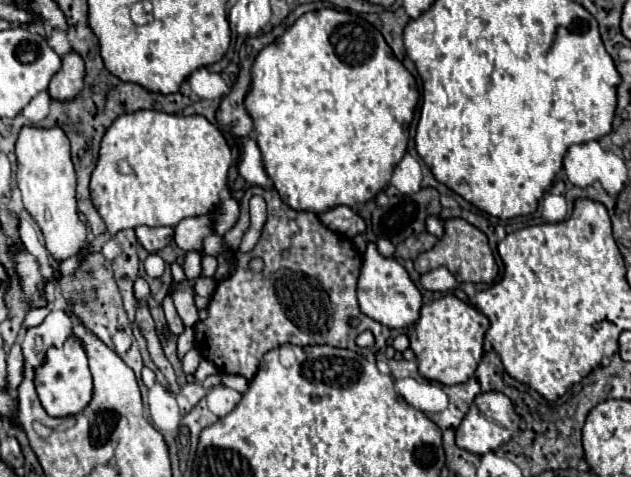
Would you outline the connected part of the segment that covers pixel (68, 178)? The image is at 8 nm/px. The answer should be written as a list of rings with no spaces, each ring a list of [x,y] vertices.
[[[24,126],[16,142],[16,184],[22,192],[24,208],[36,220],[44,234],[44,242],[54,260],[76,256],[88,236],[88,226],[80,220],[76,208],[76,172],[70,160],[70,144],[60,128]]]

